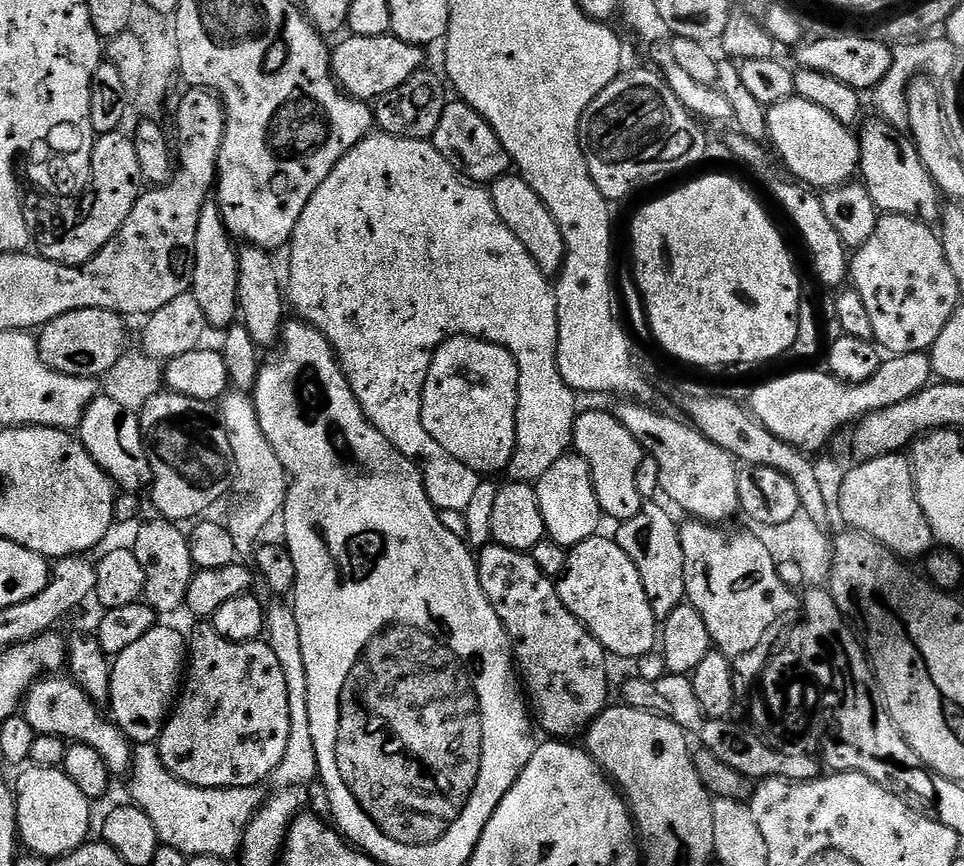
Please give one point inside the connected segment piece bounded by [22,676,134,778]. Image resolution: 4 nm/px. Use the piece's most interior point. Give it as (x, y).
(54, 706)

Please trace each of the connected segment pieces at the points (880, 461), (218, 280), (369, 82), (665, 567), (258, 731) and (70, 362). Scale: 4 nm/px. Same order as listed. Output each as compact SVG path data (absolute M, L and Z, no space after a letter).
M889 454L886 456L879 456L878 458L874 458L873 460L865 460L863 462L857 463L855 466L857 468L851 469L851 467L849 467L847 471L845 471L844 480L841 481L838 487L838 501L840 500L840 516L845 520L846 523L848 523L845 525L847 525L849 529L858 532L865 532L870 538L874 538L876 541L878 541L879 544L884 545L884 547L887 548L888 551L897 558L903 558L905 561L908 561L914 559L915 556L917 556L917 558L923 558L927 556L934 547L934 537L932 535L932 527L930 526L930 522L926 518L926 514L924 513L924 511L922 510L922 506L920 505L920 499L918 499L916 496L916 477L912 474L911 459L909 459L909 457L904 454Z
M209 196L204 200L199 212L198 231L195 235L195 266L192 271L190 293L202 309L207 325L211 328L226 330L235 323L239 313L237 298L237 249L233 248L229 235L221 218L219 201Z
M351 34L345 37L337 48L331 49L332 74L341 89L355 100L375 102L381 96L390 94L390 90L402 86L406 78L410 78L425 67L425 49L419 44L402 42L391 34L378 38L362 38Z
M656 502L641 503L638 514L634 518L619 521L620 528L614 533L616 545L634 562L634 570L638 570L638 578L642 578L642 590L646 590L646 598L650 598L650 610L654 610L657 621L663 622L679 604L685 603L686 580L683 576L683 552L680 542L680 524L666 509Z
M200 622L196 629L190 632L190 643L186 648L186 675L182 680L182 691L160 732L158 747L160 757L170 770L182 782L193 784L199 788L255 788L261 782L273 775L277 766L282 762L282 754L286 754L286 742L290 738L290 702L286 694L286 674L282 674L282 662L278 662L278 657L274 655L274 650L263 639L247 640L246 642L234 642L222 638L212 629L211 623Z
M87 308L54 318L38 332L38 355L46 366L67 376L100 378L126 353L125 321L117 312Z

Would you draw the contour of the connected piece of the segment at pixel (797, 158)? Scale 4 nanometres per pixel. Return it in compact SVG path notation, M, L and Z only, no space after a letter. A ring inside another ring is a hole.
M791 95L777 104L767 105L767 139L772 140L780 160L789 168L791 175L799 183L813 190L837 188L839 184L849 183L857 175L860 167L860 146L853 129L849 125L838 122L834 114L826 114L822 106L814 106L814 102L806 102L798 95Z

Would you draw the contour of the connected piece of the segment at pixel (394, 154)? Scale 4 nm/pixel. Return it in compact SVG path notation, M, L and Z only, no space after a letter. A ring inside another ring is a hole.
M377 131L364 137L358 146L354 146L330 170L330 178L314 190L310 202L306 202L306 210L302 210L302 218L298 218L298 226L294 226L294 234L290 241L292 253L288 256L288 280L286 276L286 300L297 317L303 320L311 328L316 328L328 340L328 345L336 354L336 359L340 369L344 371L344 376L348 379L350 390L354 398L360 404L361 410L370 423L379 430L382 438L394 446L411 464L420 469L421 476L424 477L424 489L430 498L430 502L439 511L463 512L466 506L470 506L472 497L473 481L464 480L466 469L462 462L458 462L430 434L426 434L426 426L422 426L422 414L420 413L420 399L424 393L424 383L426 374L432 365L432 353L440 347L446 340L451 340L453 336L473 336L476 340L485 340L491 344L502 346L514 358L518 366L518 410L516 411L516 442L522 446L522 456L524 452L524 472L528 478L539 478L558 462L573 447L572 427L576 424L578 407L576 408L577 393L560 373L560 367L556 359L558 358L558 306L556 305L556 294L549 277L526 254L526 246L514 238L510 226L498 218L498 210L494 210L489 189L484 186L477 186L464 179L455 168L442 158L442 154L436 145L427 140L411 140L410 138L398 138L388 136L386 133Z

